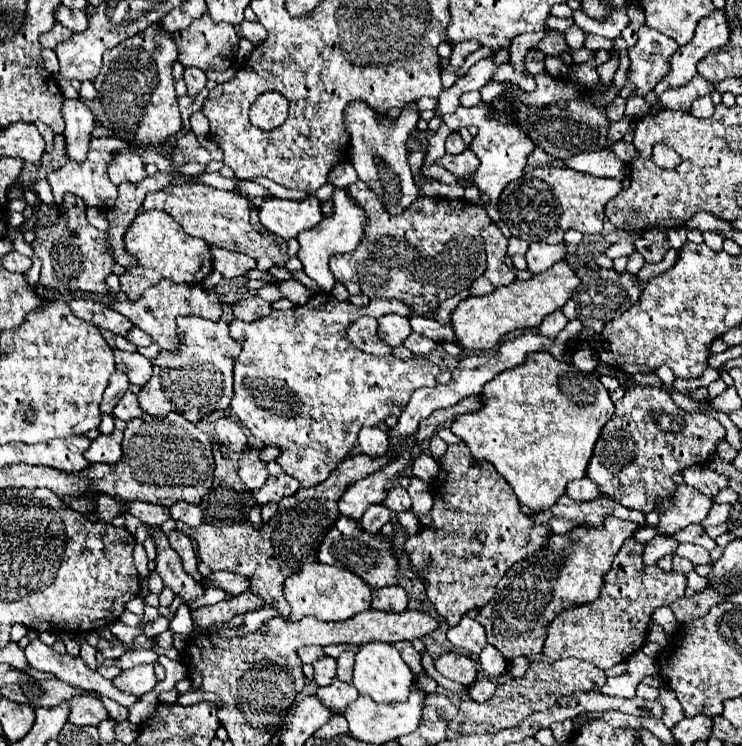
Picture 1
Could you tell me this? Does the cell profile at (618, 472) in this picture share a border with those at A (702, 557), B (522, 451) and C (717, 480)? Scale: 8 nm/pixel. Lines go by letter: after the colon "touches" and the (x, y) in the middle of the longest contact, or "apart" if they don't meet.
A: apart
B: touches (598, 437)
C: touches (694, 465)

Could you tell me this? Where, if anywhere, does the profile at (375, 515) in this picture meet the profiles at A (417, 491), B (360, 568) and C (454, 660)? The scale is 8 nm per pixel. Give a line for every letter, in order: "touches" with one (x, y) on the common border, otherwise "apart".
A: apart
B: touches (365, 530)
C: apart

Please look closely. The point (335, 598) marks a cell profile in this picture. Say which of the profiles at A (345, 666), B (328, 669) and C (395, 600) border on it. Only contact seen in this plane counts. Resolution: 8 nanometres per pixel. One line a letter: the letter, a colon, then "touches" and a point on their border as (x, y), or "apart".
A: apart
B: apart
C: touches (371, 597)

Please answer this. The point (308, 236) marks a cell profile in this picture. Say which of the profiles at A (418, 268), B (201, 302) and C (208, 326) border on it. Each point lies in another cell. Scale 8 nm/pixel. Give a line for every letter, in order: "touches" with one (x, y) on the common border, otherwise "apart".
A: touches (359, 240)
B: apart
C: apart

